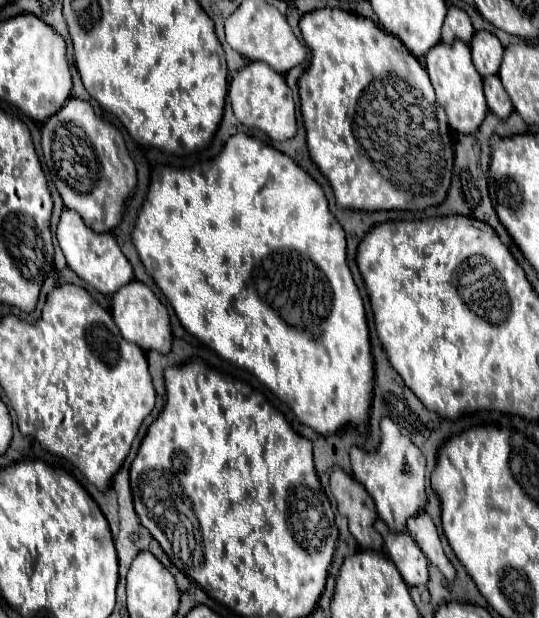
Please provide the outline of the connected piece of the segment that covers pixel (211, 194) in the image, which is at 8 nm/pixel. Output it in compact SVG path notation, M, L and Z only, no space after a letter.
M235 134L227 140L223 152L215 160L203 166L195 166L187 170L166 165L156 166L151 175L147 198L139 210L137 224L135 224L131 238L139 252L143 266L147 268L155 284L161 288L161 292L167 296L169 304L173 306L175 314L179 316L181 324L185 326L189 334L193 334L205 346L213 348L225 360L249 370L279 400L283 400L293 410L299 422L307 424L317 434L323 434L323 436L335 434L337 430L345 426L353 426L359 432L365 432L369 424L375 372L373 372L373 354L371 354L371 344L369 344L369 330L367 330L363 300L359 296L359 290L347 266L345 232L341 224L335 220L335 216L331 214L321 186L303 168L299 168L289 156L261 142L259 138L253 138L247 134Z

